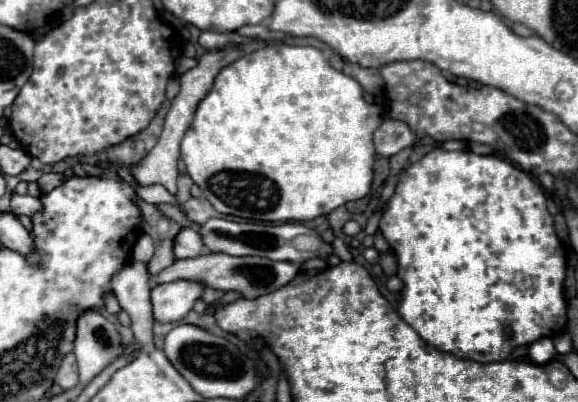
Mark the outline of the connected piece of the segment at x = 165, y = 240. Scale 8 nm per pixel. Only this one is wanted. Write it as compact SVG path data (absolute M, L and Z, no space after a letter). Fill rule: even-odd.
M140 197L134 199L142 213L142 231L148 233L154 241L154 257L148 261L148 273L158 275L162 269L174 263L172 255L172 241L176 233L180 231L180 225L176 225L172 219L162 217L162 213L156 209L156 205L150 205L142 201Z

